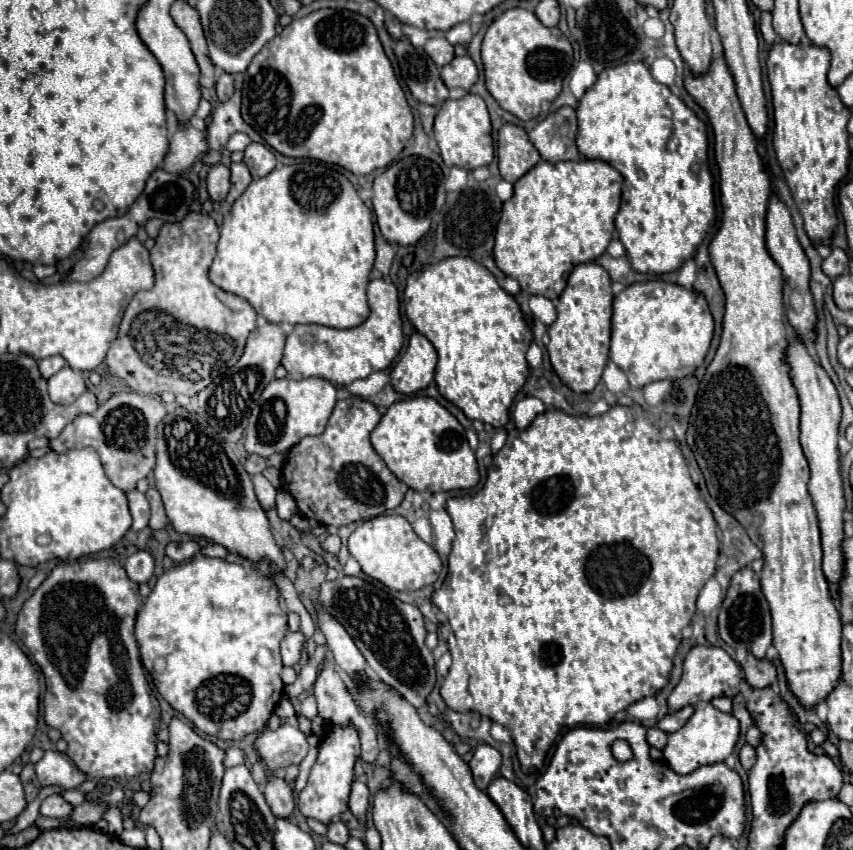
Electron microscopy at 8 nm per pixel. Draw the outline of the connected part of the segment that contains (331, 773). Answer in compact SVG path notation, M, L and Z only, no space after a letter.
M328 724L326 734L318 748L316 764L312 766L312 772L308 776L308 784L298 794L298 808L302 816L330 824L332 818L348 810L348 794L350 794L350 784L354 782L354 762L358 756L360 756L360 740L354 726Z

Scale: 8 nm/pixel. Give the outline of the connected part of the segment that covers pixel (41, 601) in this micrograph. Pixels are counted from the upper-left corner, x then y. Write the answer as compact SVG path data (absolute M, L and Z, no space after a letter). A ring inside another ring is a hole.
M88 558L58 564L40 588L24 602L16 620L16 636L30 650L46 678L44 720L48 726L60 730L62 738L68 742L68 758L92 778L130 780L138 774L150 774L158 756L156 730L160 722L160 706L152 696L134 638L140 604L142 596L138 594L138 584L130 582L120 562L110 558Z

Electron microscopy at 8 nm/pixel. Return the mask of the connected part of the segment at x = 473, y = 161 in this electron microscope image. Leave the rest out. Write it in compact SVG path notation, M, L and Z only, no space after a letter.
M466 94L460 100L446 100L438 108L436 122L434 122L434 138L440 146L440 156L446 166L474 170L480 166L488 166L494 158L490 116L488 116L484 100L476 94Z

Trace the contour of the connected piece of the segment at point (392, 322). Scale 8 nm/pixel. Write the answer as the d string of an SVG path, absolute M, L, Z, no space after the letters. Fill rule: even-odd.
M372 280L367 287L370 316L364 324L348 330L328 328L320 324L298 324L286 338L282 366L292 380L304 380L320 376L338 386L348 386L358 378L366 378L372 372L386 370L400 354L404 344L402 317L398 304L398 290L392 282Z

